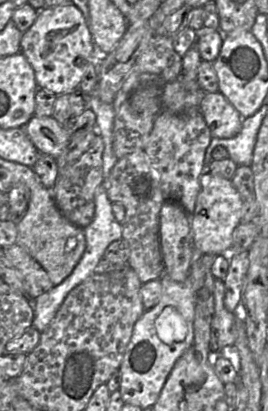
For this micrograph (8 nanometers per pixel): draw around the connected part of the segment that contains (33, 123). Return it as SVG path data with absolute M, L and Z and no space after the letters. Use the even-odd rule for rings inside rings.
M33 115L24 125L27 135L44 154L59 157L68 145L67 131L53 116L39 117Z

